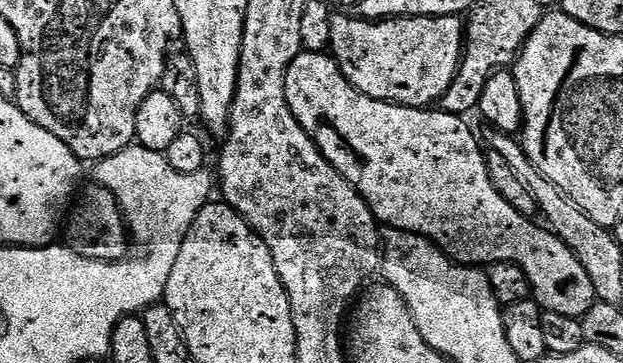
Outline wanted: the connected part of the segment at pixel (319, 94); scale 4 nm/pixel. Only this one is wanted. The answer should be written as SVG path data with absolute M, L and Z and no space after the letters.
M300 52L292 60L285 75L285 96L293 116L299 121L303 131L315 141L319 151L329 160L331 167L362 196L365 204L373 212L376 222L382 224L387 230L404 230L410 234L420 234L423 238L435 243L448 258L454 258L457 262L470 264L476 268L492 262L515 262L523 269L525 276L529 276L532 295L544 310L561 312L561 316L573 316L582 319L583 315L589 312L589 308L595 305L597 299L593 292L593 283L589 280L585 268L581 268L581 260L577 260L577 256L573 256L571 249L556 234L552 234L550 229L544 228L542 225L539 225L540 227L534 226L536 223L532 219L526 218L521 212L517 212L517 208L513 208L513 204L509 204L509 200L505 200L505 196L501 196L501 192L497 192L497 188L493 188L493 180L489 178L487 155L484 147L481 142L481 147L479 147L474 132L463 123L466 121L460 115L447 114L442 108L398 106L395 102L382 102L376 98L365 96L343 75L334 57L327 52Z

